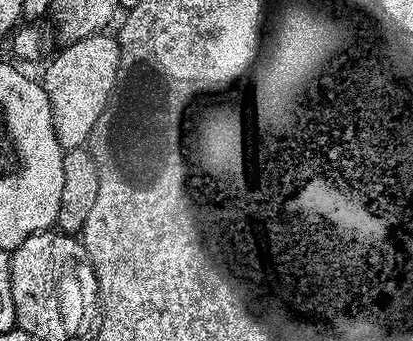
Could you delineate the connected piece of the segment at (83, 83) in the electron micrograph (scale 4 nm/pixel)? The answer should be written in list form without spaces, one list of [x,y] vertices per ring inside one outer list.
[[[101,33],[82,37],[82,41],[74,41],[59,49],[61,51],[49,61],[42,82],[46,97],[50,97],[54,133],[65,151],[73,151],[75,147],[87,144],[98,117],[102,117],[112,96],[116,87],[120,46],[115,34]]]

